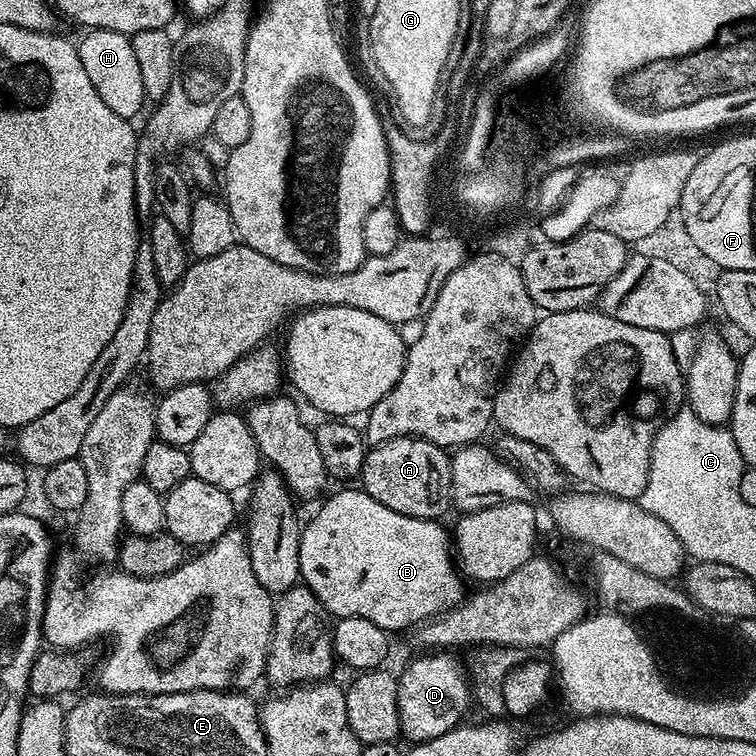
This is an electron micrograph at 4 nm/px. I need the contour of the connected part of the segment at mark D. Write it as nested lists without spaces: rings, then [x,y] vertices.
[[[447,651],[435,654],[420,654],[401,672],[398,672],[398,714],[400,715],[400,736],[412,744],[446,734],[461,723],[460,716],[468,712],[468,703],[473,703],[469,673]]]

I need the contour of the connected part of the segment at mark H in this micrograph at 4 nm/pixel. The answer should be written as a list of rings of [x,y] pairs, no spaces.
[[[98,28],[89,31],[87,35],[84,41],[79,41],[78,51],[82,66],[86,66],[86,74],[90,74],[92,90],[99,103],[112,111],[116,118],[138,115],[140,107],[146,104],[146,97],[142,86],[142,73],[138,71],[131,39],[125,33],[109,28]]]

